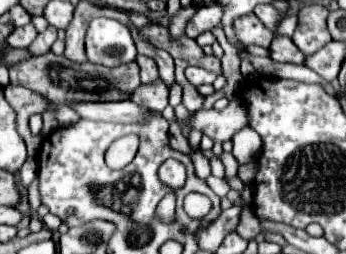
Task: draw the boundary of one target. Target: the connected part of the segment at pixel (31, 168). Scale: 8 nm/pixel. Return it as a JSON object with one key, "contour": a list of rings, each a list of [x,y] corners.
{"contour":[[[27,157],[23,167],[19,169],[17,177],[19,177],[19,183],[21,183],[23,189],[27,189],[33,183],[33,179],[37,177],[37,161],[35,161],[35,157]]]}

